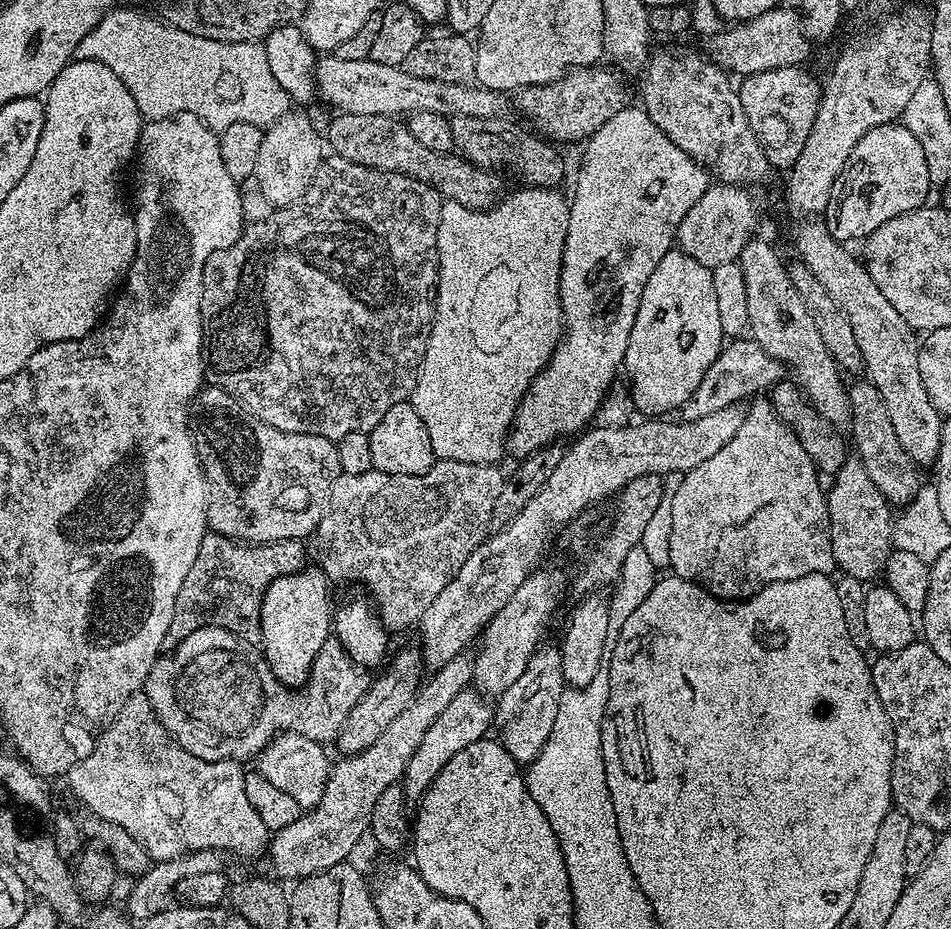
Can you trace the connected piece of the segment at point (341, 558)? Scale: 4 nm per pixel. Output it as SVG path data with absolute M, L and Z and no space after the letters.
M436 460L430 470L426 470L426 474L421 476L403 476L402 474L386 474L385 472L371 471L366 474L341 474L336 477L334 486L330 490L328 495L328 506L324 510L324 517L320 520L320 524L316 527L314 533L314 541L316 540L316 548L320 551L320 560L318 560L318 566L328 576L329 581L336 582L336 580L353 580L356 584L361 584L370 597L371 603L374 605L375 615L379 616L380 623L388 629L389 633L396 634L403 628L419 625L420 620L426 614L426 606L430 606L430 602L434 602L434 598L438 598L438 594L442 594L442 590L446 590L446 586L450 582L450 578L454 578L454 574L458 574L458 570L462 570L462 562L466 562L466 558L470 558L470 554L474 554L474 550L480 545L484 539L489 535L492 528L492 515L494 514L494 502L498 502L498 494L502 494L502 486L506 479L505 473L500 473L501 469L495 464L475 464L474 462L458 462L457 460Z

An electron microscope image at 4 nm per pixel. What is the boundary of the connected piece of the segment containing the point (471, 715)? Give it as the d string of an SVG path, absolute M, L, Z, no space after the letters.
M475 690L460 692L458 698L454 698L454 702L450 702L450 706L446 706L446 710L442 710L442 714L438 714L438 718L434 718L434 722L426 730L422 742L418 742L418 746L406 766L402 777L402 787L407 803L412 806L419 805L420 799L428 793L428 787L432 785L434 778L438 778L438 774L446 766L446 762L450 762L450 758L454 758L454 754L466 750L466 746L485 739L493 724L493 705L481 693Z

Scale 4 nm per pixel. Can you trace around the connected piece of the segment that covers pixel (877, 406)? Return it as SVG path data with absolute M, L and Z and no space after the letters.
M870 382L863 383L848 388L848 401L852 407L850 440L860 464L866 474L870 474L870 482L878 486L889 505L903 506L911 502L916 497L916 491L922 487L921 469L914 458L902 450L902 442L898 442L898 434L894 434L894 425L886 414L886 402L882 402L882 394Z

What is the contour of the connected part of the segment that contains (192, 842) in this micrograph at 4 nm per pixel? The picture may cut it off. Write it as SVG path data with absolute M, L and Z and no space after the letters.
M141 690L133 694L130 702L126 702L126 706L122 706L122 710L116 716L115 722L96 739L96 745L92 753L86 758L82 758L82 762L78 762L73 766L70 779L72 779L73 794L93 812L91 815L95 819L114 822L116 826L122 826L122 830L130 833L145 848L153 861L159 862L162 860L177 860L182 854L193 852L194 850L210 850L212 848L216 852L225 854L237 852L240 856L256 856L263 848L265 851L269 847L270 830L262 822L262 818L258 818L258 813L254 811L254 806L250 806L250 798L246 798L244 773L245 769L234 760L194 758L194 754L190 754L184 747L177 744L172 739L172 735L160 725L154 710L150 706L150 702L146 698L146 694Z

